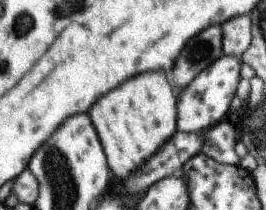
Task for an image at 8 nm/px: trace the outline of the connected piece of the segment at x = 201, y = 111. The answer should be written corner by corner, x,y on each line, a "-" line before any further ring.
221,55
205,67
176,97
176,129
183,133
201,134
227,118
229,104
239,84
240,59

